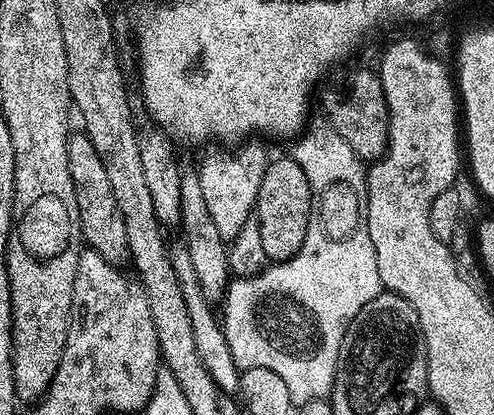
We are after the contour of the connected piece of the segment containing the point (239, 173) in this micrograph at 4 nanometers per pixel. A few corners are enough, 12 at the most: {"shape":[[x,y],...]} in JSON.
{"shape":[[259,140],[198,167],[225,239],[253,216],[270,154]]}

